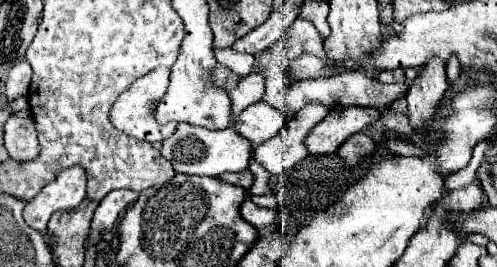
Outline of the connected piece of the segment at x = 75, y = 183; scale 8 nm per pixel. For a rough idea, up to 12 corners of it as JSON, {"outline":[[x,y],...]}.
{"outline":[[63,170],[27,202],[25,222],[47,232],[53,212],[85,198],[85,170]]}

